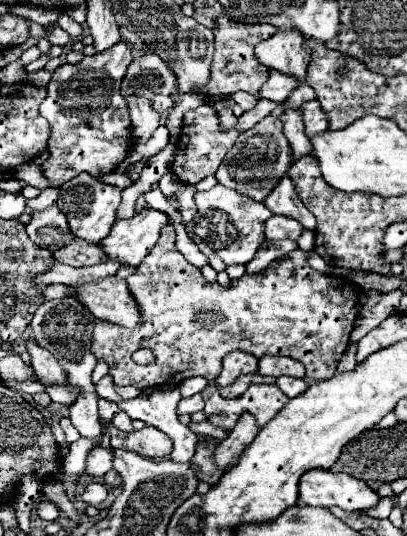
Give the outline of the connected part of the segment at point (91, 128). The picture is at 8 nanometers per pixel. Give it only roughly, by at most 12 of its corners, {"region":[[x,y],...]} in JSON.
{"region":[[121,40],[63,64],[39,108],[53,186],[111,172],[131,144]]}

